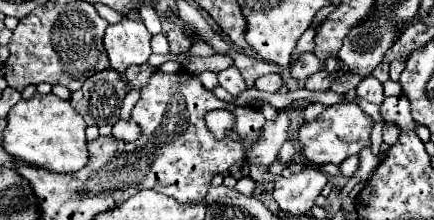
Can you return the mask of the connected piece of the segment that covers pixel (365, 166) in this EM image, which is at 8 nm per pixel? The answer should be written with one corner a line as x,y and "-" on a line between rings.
367,146
367,148
363,148
363,150
359,152
359,160
361,160
361,164
359,164
357,176
363,178
363,180
367,180
369,174
371,174
371,172
375,170
375,166
379,164
379,156
375,156
375,154
371,152
371,146

